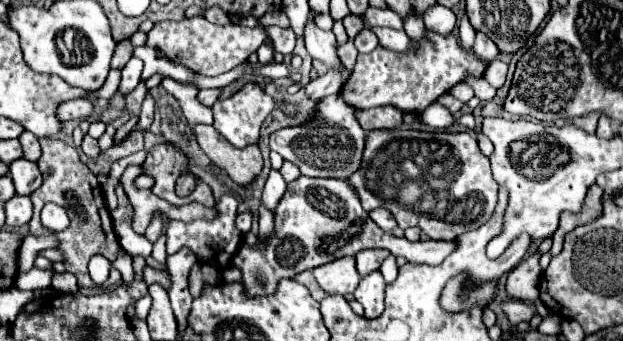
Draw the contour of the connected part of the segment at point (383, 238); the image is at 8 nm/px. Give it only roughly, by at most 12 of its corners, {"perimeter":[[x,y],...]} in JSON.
{"perimeter":[[346,180],[288,184],[268,242],[234,264],[250,296],[384,248],[440,264],[454,242],[380,230]]}

